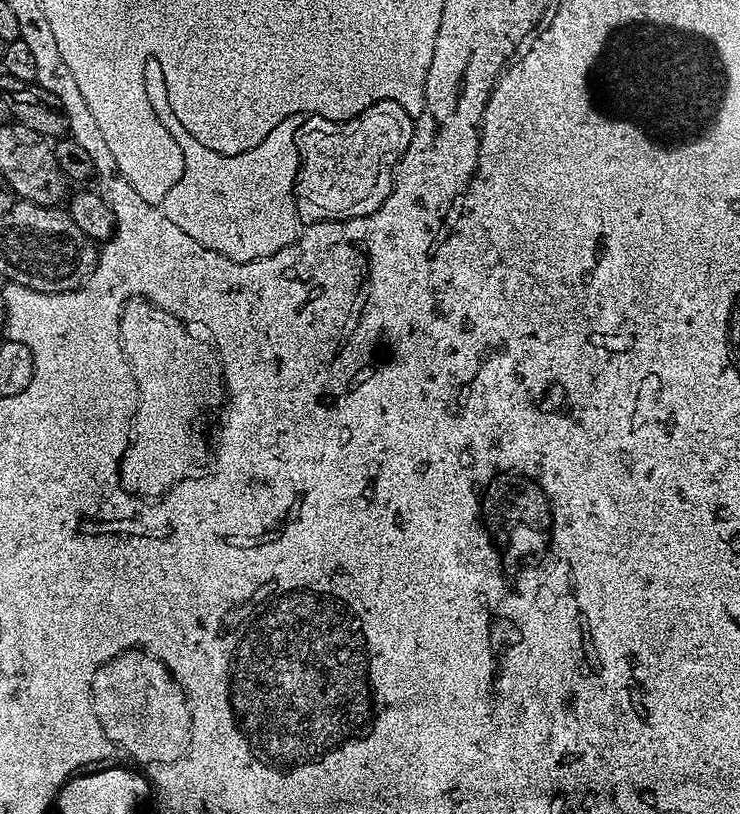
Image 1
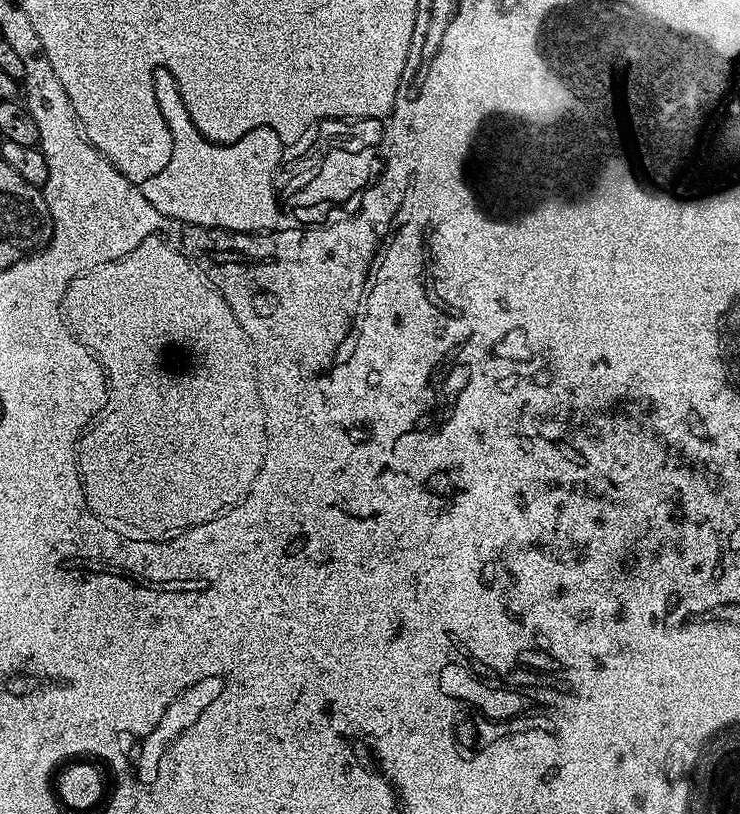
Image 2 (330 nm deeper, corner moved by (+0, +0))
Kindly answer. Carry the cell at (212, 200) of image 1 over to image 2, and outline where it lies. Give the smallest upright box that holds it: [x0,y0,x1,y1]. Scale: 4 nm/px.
[139,68,280,230]

